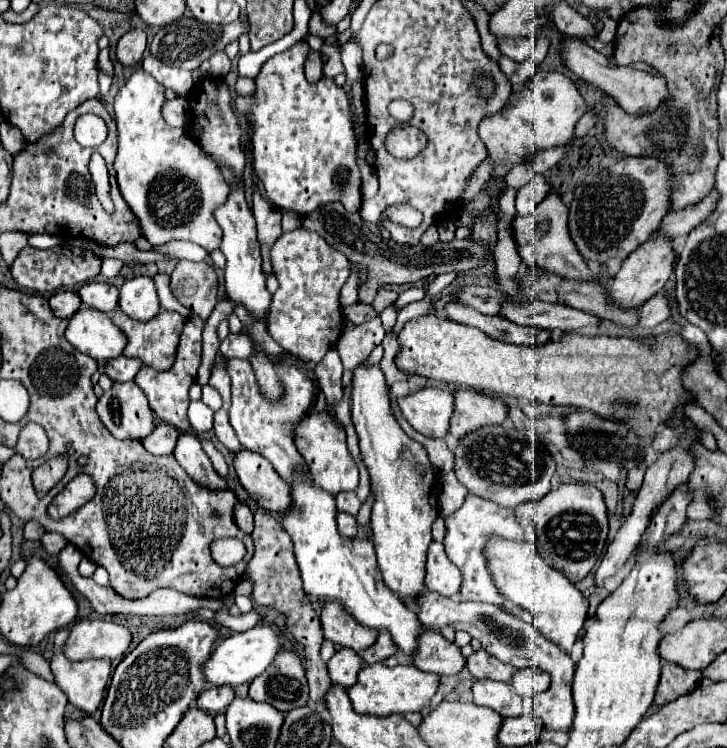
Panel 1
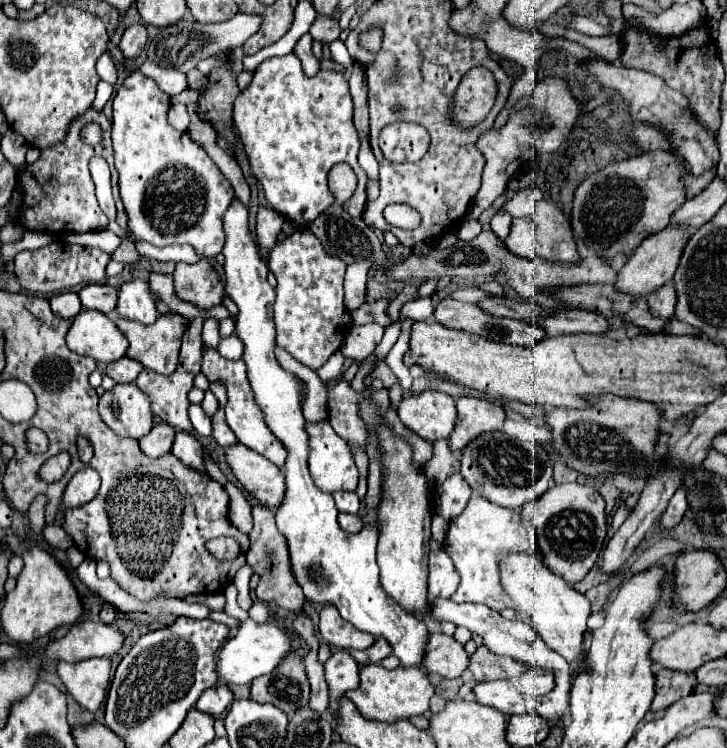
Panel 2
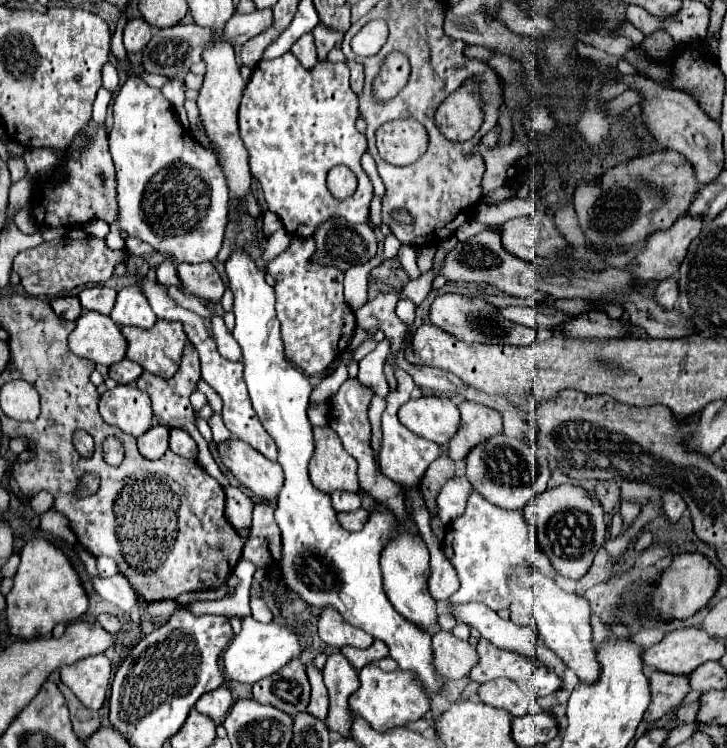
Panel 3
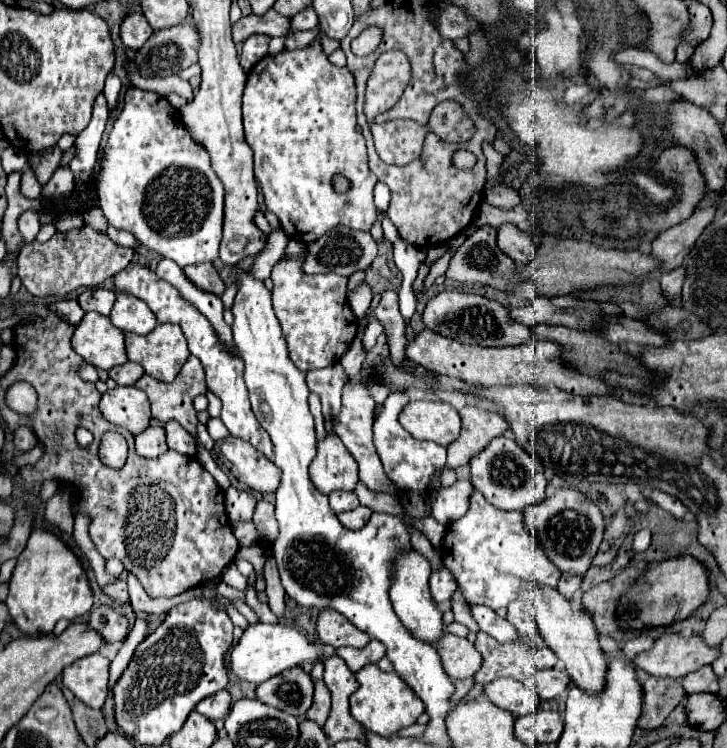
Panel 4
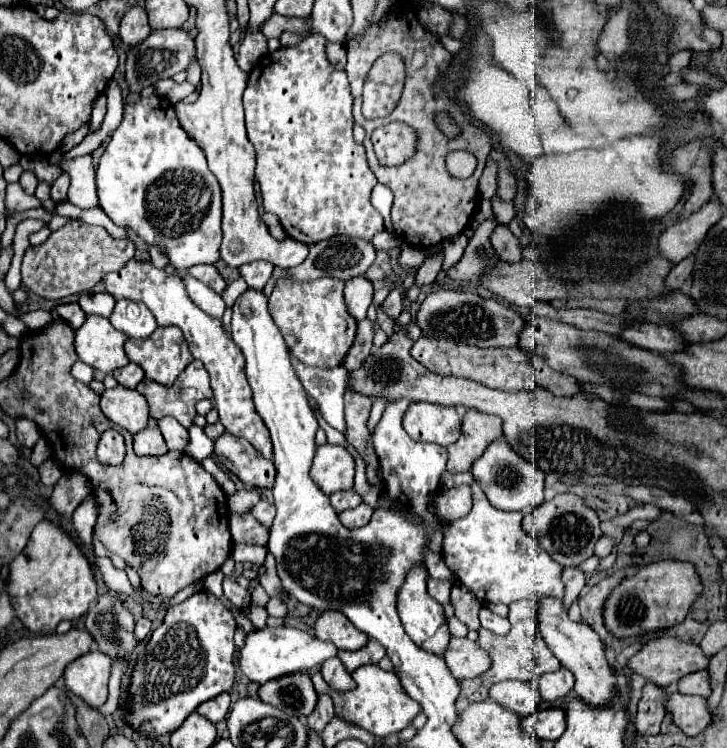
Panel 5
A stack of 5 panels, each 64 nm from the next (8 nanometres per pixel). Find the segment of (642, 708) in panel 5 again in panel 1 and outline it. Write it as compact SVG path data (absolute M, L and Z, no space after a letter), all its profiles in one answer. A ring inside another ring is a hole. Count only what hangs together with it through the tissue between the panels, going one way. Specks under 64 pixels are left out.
M664 662L654 704L664 706L664 704L692 692L692 688L698 686L700 678L702 676L698 670L686 670L686 668L672 664L672 662Z

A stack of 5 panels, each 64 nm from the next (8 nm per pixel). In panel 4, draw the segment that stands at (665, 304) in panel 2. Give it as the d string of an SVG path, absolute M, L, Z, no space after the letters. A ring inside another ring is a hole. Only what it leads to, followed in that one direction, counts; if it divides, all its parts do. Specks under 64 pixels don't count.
M684 266L682 268L676 268L672 272L666 272L662 278L660 278L660 284L662 284L662 290L668 298L674 298L676 294L682 292L682 282L684 282L684 276L686 276L686 270Z

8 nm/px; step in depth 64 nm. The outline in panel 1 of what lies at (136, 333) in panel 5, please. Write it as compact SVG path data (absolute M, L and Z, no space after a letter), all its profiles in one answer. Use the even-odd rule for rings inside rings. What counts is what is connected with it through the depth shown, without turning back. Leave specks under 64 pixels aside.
M138 276L124 282L120 288L118 306L132 320L140 320L140 322L152 320L160 312L160 302L152 278Z

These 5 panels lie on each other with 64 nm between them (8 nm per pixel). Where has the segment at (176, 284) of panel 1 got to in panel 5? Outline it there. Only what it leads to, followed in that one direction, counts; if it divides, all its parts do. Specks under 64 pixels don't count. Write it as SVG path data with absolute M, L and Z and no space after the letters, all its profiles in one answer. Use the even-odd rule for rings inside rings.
M198 264L198 266L192 266L192 268L188 268L188 274L190 274L190 276L194 276L194 278L198 278L200 282L208 284L210 288L214 288L218 294L222 294L222 292L224 292L224 288L226 288L226 282L224 282L224 278L218 274L218 270L216 270L214 266Z

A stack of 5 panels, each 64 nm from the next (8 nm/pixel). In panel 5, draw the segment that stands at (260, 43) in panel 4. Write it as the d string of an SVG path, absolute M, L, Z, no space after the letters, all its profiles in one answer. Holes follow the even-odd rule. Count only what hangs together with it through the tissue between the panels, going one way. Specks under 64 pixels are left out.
M250 34L242 39L238 54L236 54L236 62L244 72L250 72L252 66L259 62L266 52L268 52L266 37L262 34Z

